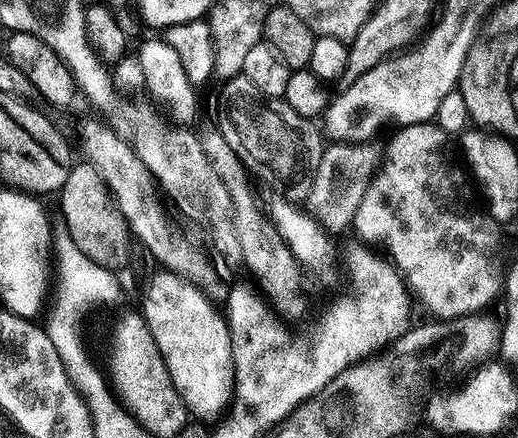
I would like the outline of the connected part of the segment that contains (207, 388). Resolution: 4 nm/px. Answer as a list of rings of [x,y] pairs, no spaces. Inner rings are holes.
[[[171,269],[158,271],[149,277],[144,287],[144,300],[139,308],[144,324],[150,329],[166,361],[174,389],[178,389],[189,412],[200,421],[219,420],[234,398],[234,361],[228,320],[216,312],[215,305],[199,286],[192,284],[191,278]]]

